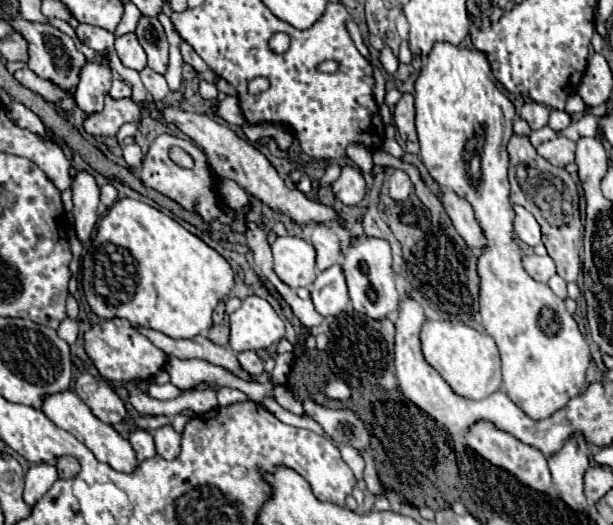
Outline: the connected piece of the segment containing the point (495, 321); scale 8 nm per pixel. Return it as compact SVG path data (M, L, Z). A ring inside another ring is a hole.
M435 43L427 63L423 65L417 81L415 81L415 127L421 145L421 161L425 163L431 177L441 185L471 203L475 209L475 217L485 231L489 245L483 249L479 257L477 269L481 277L479 303L483 327L489 337L495 339L501 353L501 369L503 369L503 387L509 399L525 411L531 419L547 419L573 397L577 397L585 385L585 373L591 365L589 345L583 339L575 319L565 309L563 299L559 299L545 283L533 281L523 265L521 265L521 249L513 243L513 209L509 203L509 181L507 181L507 165L509 157L501 155L503 147L503 123L515 117L513 103L499 91L495 79L491 75L491 67L487 55L477 49L467 49L465 45L451 43ZM465 145L475 145L475 153L479 153L481 173L473 181L469 161L465 159Z

